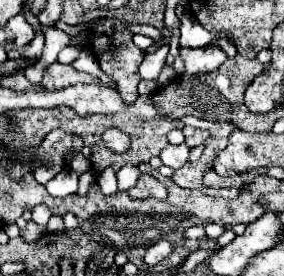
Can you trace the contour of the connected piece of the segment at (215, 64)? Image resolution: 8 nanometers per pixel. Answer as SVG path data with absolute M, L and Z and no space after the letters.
M207 45L199 49L181 47L181 59L185 63L181 77L187 77L187 75L205 75L209 71L219 69L221 63L227 59L227 55L215 45Z

